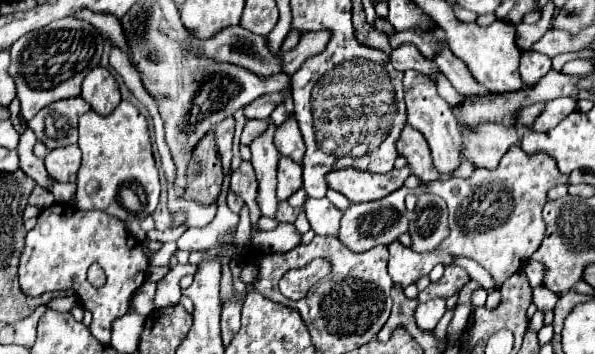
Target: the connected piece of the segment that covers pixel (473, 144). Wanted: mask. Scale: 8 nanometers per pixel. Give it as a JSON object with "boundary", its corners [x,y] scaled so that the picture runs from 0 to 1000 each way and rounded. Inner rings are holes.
{"boundary":[[[808,350],[802,367],[775,362],[775,373],[782,390],[778,441],[812,475],[832,475],[845,435],[872,401],[869,362],[842,350]]]}

